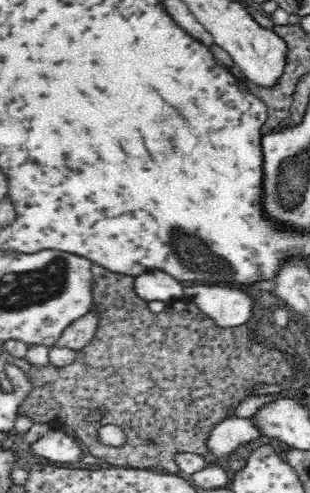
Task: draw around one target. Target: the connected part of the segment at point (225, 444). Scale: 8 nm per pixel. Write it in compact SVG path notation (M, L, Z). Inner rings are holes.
M233 416L213 427L206 442L211 455L223 457L225 453L234 451L239 446L256 440L261 435L254 417Z

